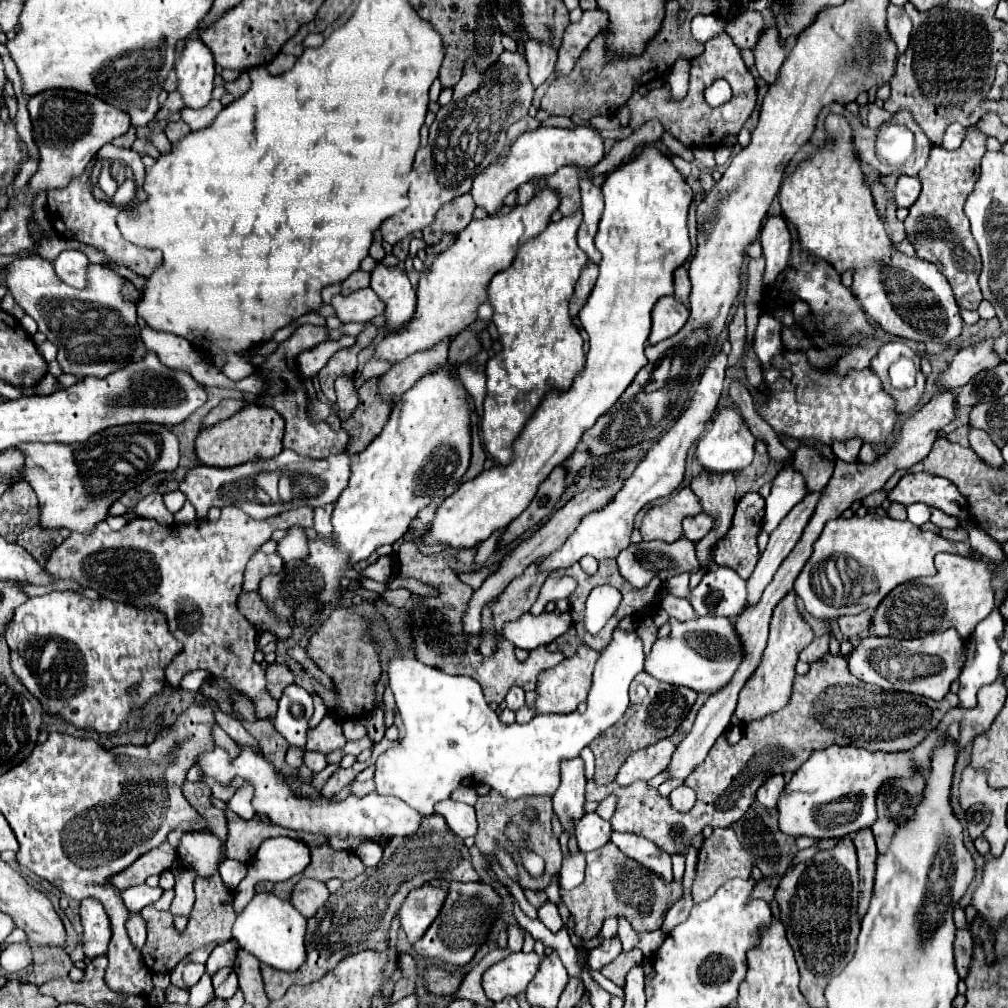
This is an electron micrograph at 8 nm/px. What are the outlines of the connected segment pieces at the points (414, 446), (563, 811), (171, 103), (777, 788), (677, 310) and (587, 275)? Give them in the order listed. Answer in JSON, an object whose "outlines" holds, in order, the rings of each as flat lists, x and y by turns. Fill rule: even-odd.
{"outlines":[[[442,367,436,373,422,377,412,389,408,389,396,403,390,413,390,419,384,431,352,459,350,465,350,483,340,493,334,513,332,513,332,543,322,537,310,539,310,555,304,561,298,561,300,567,292,563,284,563,282,573,266,575,260,581,260,597,268,605,268,609,288,625,310,625,312,619,326,607,332,605,340,593,340,579,348,569,354,569,356,563,368,559,378,547,386,543,398,541,406,531,410,521,418,515,420,509,428,507,432,499,448,497,448,489,466,473,470,459,470,405,468,393,460,385,456,377,448,377,448,369],[320,577,324,581,324,589,316,587]],[[580,757,572,761,562,761,562,783,558,791,552,797,554,813,560,819,562,829,574,837,574,821,582,819,586,815,584,803,586,803,586,777,584,777,584,763]],[[172,91,172,93,168,95,168,99,166,99,164,107,158,111,156,119,158,119,158,121,160,121,160,119,166,119,170,113,174,113,174,111,180,111,182,107,184,107,184,103,182,103,182,97,180,97,180,93,178,93,178,91]],[[774,775,770,777,756,793,756,799,760,801,760,805,768,807,768,809,776,809,778,805,778,799,784,791,784,777,782,775]],[[662,297,652,311,652,331,648,337,650,345,656,345,672,335,676,335,688,321,690,309,678,303,674,297]],[[588,261,586,267,582,269,582,273,580,273,580,279,576,283,576,291,574,291,574,297,572,297,572,303,570,303,570,315,572,317,576,317,578,311,582,309,582,305,586,303,592,287,596,283,596,277,598,277,598,267,596,267,596,263]]]}

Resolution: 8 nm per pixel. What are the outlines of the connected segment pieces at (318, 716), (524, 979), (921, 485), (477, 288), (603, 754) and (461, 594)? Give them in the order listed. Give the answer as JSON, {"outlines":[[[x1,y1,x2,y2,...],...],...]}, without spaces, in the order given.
{"outlines":[[[312,695,312,699,314,703,314,714,312,719,308,721,309,728,311,729,316,727,328,712,324,702,319,696]],[[512,953,500,963,494,963,482,977,482,987,492,1001,502,1001,506,995,520,995,532,977,538,973,542,957,532,953]],[[930,473,904,475,898,485,888,493,890,501,896,501,904,507,912,503,928,503,936,509,942,509,948,515,968,519,964,509,964,499,958,489,944,477,932,477]],[[546,187,526,205,516,205,510,213,500,217,488,215,482,221,472,221,464,231,460,231,456,243,448,251,440,253,430,269,422,271,416,289,418,305,414,319,408,323,408,329,404,329,404,333,386,335,376,349,376,357,396,363,414,351,430,349,432,345,436,345,436,341,442,341,444,337,458,335,462,329,474,323,478,305,486,301,486,285,490,283,490,279,496,273,508,269,518,249,546,229,558,205,560,195,554,189]],[[646,671,638,673,630,685,630,707,624,713,624,717,616,725,612,725,608,733,600,735,596,741,592,741,592,745,588,745,596,757,594,781,598,785,612,783,618,769,622,767,626,757,630,757,630,753,642,747,648,747,664,737,670,737,676,731,676,727,684,721,684,717,688,715,694,701,696,701,696,691,692,689,662,683,654,679,652,675,648,675]],[[406,539,400,543,396,559,398,559,398,577,402,579,414,577,426,585,432,585,438,591,438,595,434,597,422,597,416,593,412,593,410,597,410,603,412,603,410,635,412,635,412,645,414,645,414,653,418,661,422,661,424,665,436,667,444,673,450,673,450,675,468,675,476,679,482,685,482,691,488,703,502,703,512,685,518,685,524,691,534,691,538,675,566,659,562,653,550,653,546,647,540,647,540,649,530,651,530,657,526,661,518,661,514,657,512,643,510,641,504,643,502,639,498,641,492,657,482,657,478,651,482,633,468,637,464,635,464,629,462,629,462,617,472,597,472,589,456,577,456,573,450,569,442,553,424,555,420,553,416,541]]]}

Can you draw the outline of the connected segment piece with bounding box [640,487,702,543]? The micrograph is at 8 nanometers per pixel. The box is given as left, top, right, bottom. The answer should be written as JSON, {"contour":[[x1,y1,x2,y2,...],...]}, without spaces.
{"contour":[[682,487,666,503,654,505,642,519,640,533,646,541,666,541,672,543,682,537,682,519,698,515,700,503,690,487]]}

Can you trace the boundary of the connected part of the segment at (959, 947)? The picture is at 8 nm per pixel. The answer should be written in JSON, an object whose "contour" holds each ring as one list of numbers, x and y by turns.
{"contour":[[957,929,956,939,954,939,954,961,956,961,956,971,961,980,964,980,969,971,970,961,972,961,973,939,971,932,966,929]]}

